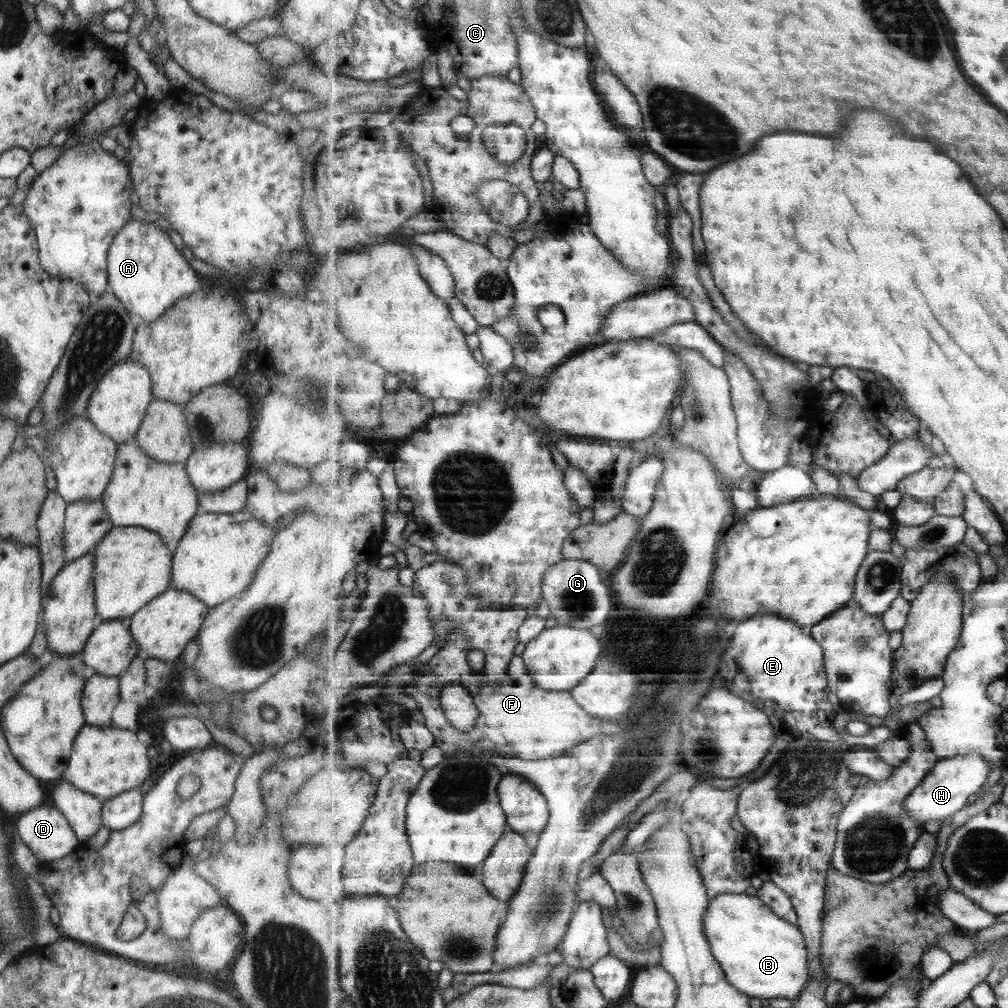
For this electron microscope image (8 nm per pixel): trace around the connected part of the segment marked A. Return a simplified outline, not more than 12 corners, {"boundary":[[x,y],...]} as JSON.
{"boundary":[[125,222],[106,254],[129,314],[157,320],[204,282],[167,233]]}

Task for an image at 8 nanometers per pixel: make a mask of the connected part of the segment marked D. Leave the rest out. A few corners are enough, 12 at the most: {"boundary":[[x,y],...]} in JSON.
{"boundary":[[52,804],[21,814],[17,836],[40,862],[71,854],[73,829]]}

